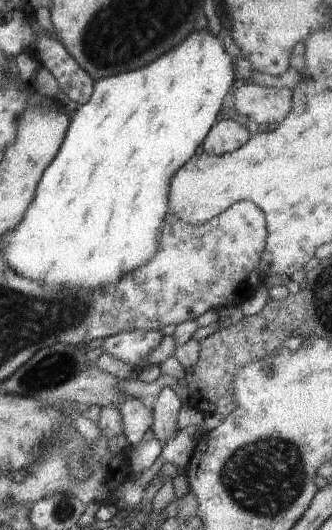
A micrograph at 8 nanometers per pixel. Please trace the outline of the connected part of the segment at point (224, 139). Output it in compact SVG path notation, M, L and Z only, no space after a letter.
M231 118L216 122L206 138L202 148L210 155L224 155L245 146L251 138L247 126Z

